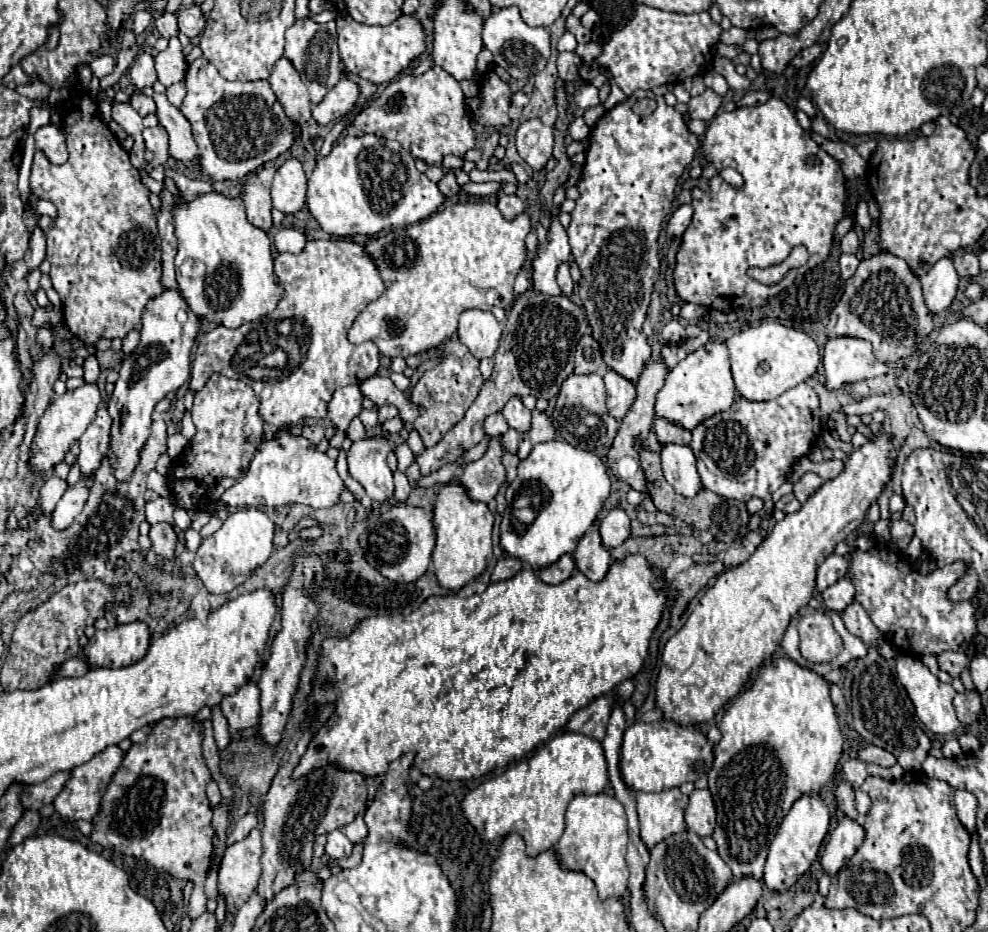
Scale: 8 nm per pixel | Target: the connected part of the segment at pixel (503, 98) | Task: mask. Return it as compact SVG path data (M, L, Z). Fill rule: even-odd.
M489 73L485 83L481 85L481 105L473 115L475 121L483 127L509 127L509 97L509 87L495 73Z

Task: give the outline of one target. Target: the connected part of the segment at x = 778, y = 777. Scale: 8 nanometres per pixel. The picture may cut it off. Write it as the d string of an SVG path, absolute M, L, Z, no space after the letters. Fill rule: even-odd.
M775 659L763 665L753 685L731 703L719 723L719 731L721 741L713 749L715 759L709 771L709 791L717 809L717 825L711 837L717 843L717 853L737 879L745 875L761 879L767 849L777 833L777 825L801 795L819 793L833 777L835 765L841 759L843 735L829 695L829 683L821 675L793 663L793 659Z

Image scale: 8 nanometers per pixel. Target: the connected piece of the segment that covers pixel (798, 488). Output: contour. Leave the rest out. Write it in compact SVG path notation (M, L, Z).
M805 473L805 475L795 483L793 495L797 497L799 503L805 503L823 483L825 483L825 479L821 479L817 473Z

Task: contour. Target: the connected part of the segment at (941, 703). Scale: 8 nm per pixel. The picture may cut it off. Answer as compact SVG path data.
M899 655L897 657L897 677L901 681L901 685L905 687L909 699L915 705L915 715L921 719L921 723L935 735L951 735L957 731L957 727L961 725L957 715L955 715L955 707L953 707L953 697L955 697L955 689L949 683L941 683L923 663L919 657L913 655Z

